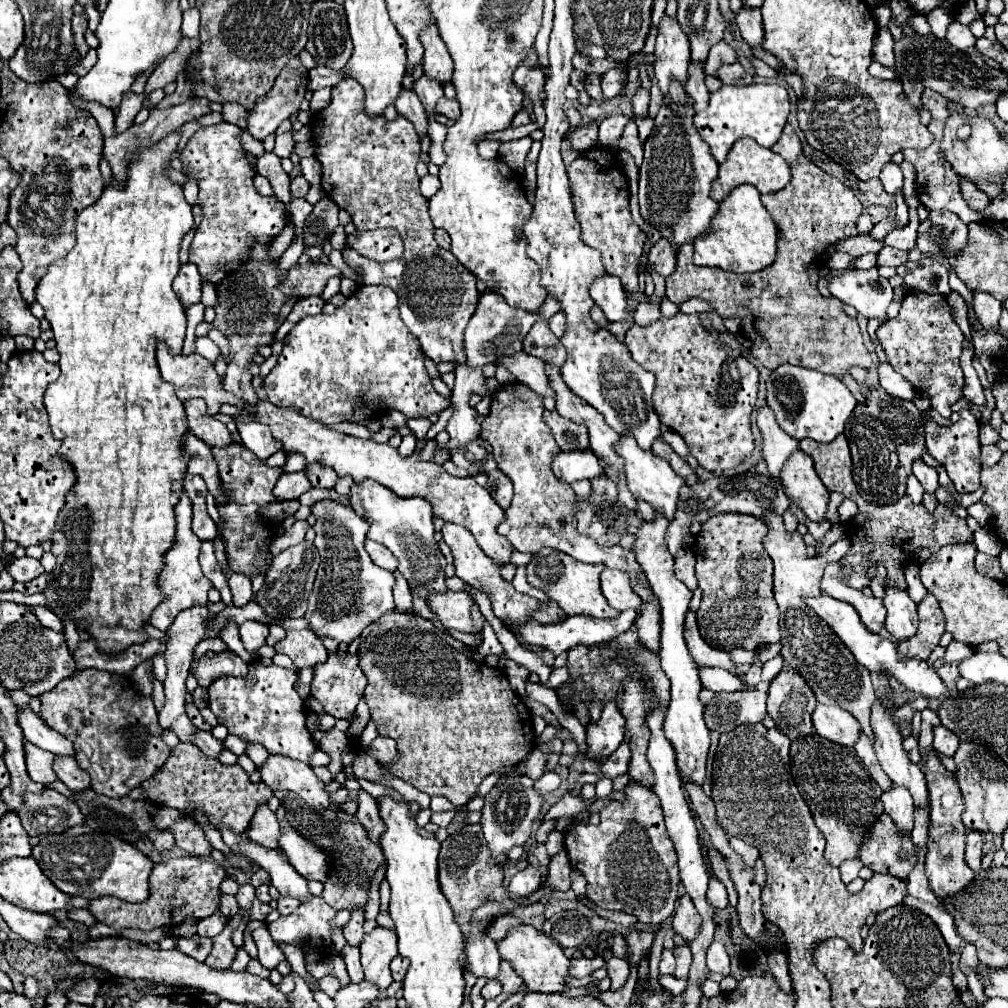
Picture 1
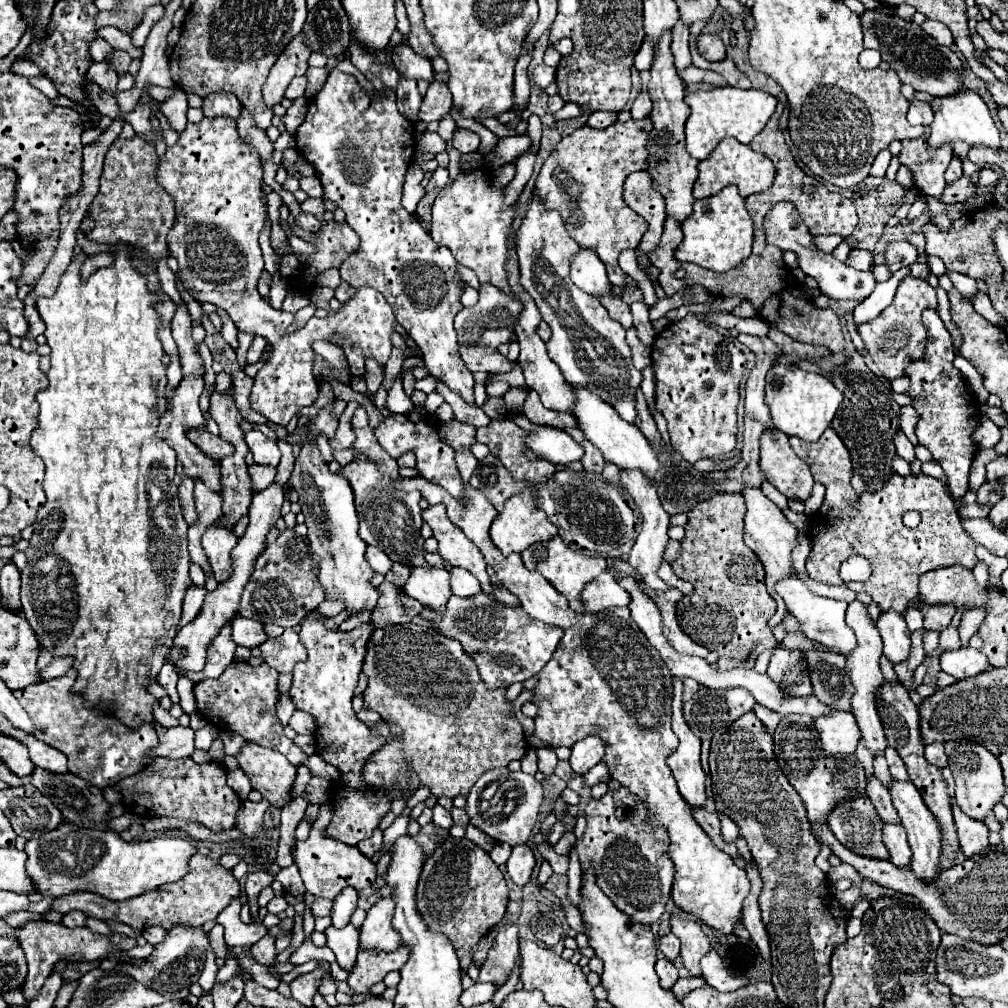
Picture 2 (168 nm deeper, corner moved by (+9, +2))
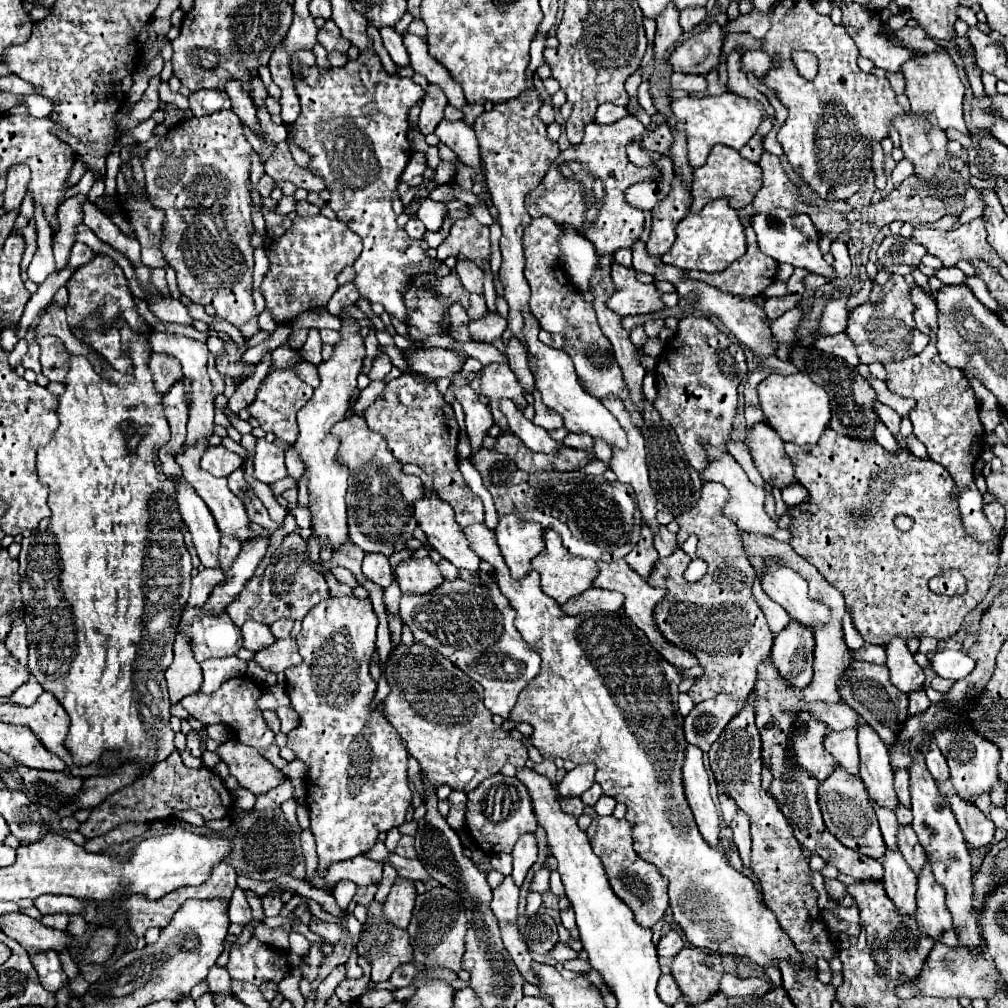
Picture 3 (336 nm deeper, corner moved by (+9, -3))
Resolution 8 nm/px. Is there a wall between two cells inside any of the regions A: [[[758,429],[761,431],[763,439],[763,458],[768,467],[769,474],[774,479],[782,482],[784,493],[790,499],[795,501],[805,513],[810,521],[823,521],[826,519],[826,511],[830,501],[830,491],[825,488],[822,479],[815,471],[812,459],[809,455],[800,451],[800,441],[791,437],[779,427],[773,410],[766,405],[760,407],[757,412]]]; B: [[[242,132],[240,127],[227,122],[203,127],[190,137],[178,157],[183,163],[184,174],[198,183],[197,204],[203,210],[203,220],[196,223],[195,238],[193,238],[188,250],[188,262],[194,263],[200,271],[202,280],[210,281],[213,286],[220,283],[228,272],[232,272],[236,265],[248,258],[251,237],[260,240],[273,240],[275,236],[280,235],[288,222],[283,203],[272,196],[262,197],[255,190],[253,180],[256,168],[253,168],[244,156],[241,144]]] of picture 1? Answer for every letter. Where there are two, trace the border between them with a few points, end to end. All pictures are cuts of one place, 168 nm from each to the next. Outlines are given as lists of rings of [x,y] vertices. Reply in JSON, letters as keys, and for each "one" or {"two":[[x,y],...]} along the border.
{"A":{"two":[[799,451],[794,452],[785,461],[780,471],[780,480]]},"B":"one"}

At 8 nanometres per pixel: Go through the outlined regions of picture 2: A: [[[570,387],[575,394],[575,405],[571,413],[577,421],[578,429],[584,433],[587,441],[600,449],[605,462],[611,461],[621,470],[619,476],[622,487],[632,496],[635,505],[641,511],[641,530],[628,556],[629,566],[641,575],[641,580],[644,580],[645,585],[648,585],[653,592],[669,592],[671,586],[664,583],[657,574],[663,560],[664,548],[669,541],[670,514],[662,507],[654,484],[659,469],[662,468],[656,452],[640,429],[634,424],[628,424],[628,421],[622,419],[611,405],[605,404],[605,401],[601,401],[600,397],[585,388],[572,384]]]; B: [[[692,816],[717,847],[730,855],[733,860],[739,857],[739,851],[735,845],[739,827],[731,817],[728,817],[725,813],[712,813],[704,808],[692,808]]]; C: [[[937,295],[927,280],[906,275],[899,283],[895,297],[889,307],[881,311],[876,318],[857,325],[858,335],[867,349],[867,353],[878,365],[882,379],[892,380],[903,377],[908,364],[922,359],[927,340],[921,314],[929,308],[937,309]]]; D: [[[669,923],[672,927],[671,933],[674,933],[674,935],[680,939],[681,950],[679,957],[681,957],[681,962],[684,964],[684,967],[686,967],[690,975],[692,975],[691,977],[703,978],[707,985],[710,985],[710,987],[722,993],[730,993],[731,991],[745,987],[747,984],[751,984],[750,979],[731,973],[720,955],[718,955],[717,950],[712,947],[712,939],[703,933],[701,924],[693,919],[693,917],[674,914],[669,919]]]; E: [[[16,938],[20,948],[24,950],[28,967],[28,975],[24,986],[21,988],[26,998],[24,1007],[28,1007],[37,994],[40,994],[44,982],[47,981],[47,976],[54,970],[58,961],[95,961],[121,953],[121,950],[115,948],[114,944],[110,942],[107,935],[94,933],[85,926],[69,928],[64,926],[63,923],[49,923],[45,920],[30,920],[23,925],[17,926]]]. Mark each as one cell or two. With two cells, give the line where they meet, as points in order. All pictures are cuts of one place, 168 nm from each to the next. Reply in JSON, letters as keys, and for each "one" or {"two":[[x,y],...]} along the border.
{"A":{"two":[[621,470],[637,468],[653,481]]},"B":{"two":[[719,814],[721,836],[726,841],[734,842]]},"C":"one","D":{"two":[[712,947],[699,961],[703,977]]},"E":"one"}

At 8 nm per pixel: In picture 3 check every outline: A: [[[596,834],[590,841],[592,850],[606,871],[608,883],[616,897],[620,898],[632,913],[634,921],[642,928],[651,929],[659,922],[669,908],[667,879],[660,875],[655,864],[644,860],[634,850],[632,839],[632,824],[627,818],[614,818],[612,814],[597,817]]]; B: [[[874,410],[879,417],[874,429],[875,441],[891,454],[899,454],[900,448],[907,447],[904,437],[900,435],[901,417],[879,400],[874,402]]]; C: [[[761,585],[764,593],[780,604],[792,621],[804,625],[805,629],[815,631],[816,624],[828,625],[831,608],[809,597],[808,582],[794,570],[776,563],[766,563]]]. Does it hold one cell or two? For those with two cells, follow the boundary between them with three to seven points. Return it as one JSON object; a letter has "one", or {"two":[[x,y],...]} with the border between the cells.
{"A":"one","B":{"two":[[879,421],[887,427],[900,447]]},"C":"one"}

